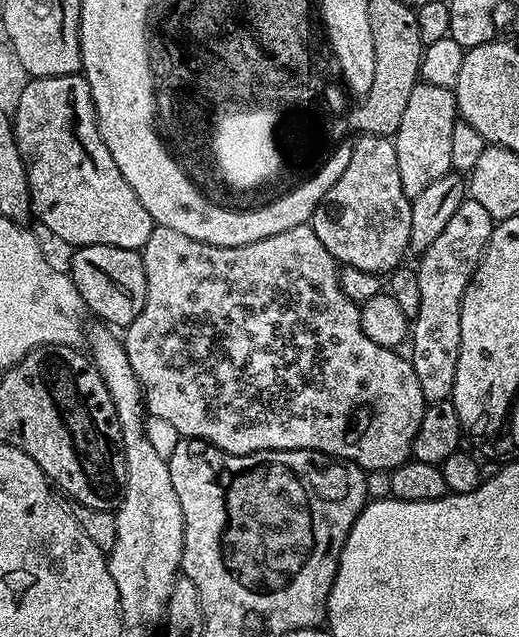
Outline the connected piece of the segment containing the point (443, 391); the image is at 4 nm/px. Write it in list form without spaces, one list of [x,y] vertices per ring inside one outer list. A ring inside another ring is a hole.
[[[466,197],[455,209],[451,221],[443,228],[443,233],[431,241],[431,245],[420,252],[415,270],[419,277],[419,313],[411,321],[411,344],[413,343],[413,355],[411,362],[415,369],[415,377],[419,377],[419,389],[423,389],[423,397],[426,404],[435,401],[443,401],[453,394],[455,385],[455,369],[459,365],[459,345],[461,344],[461,302],[463,293],[479,265],[481,255],[485,252],[485,246],[493,232],[495,221],[479,201]]]

